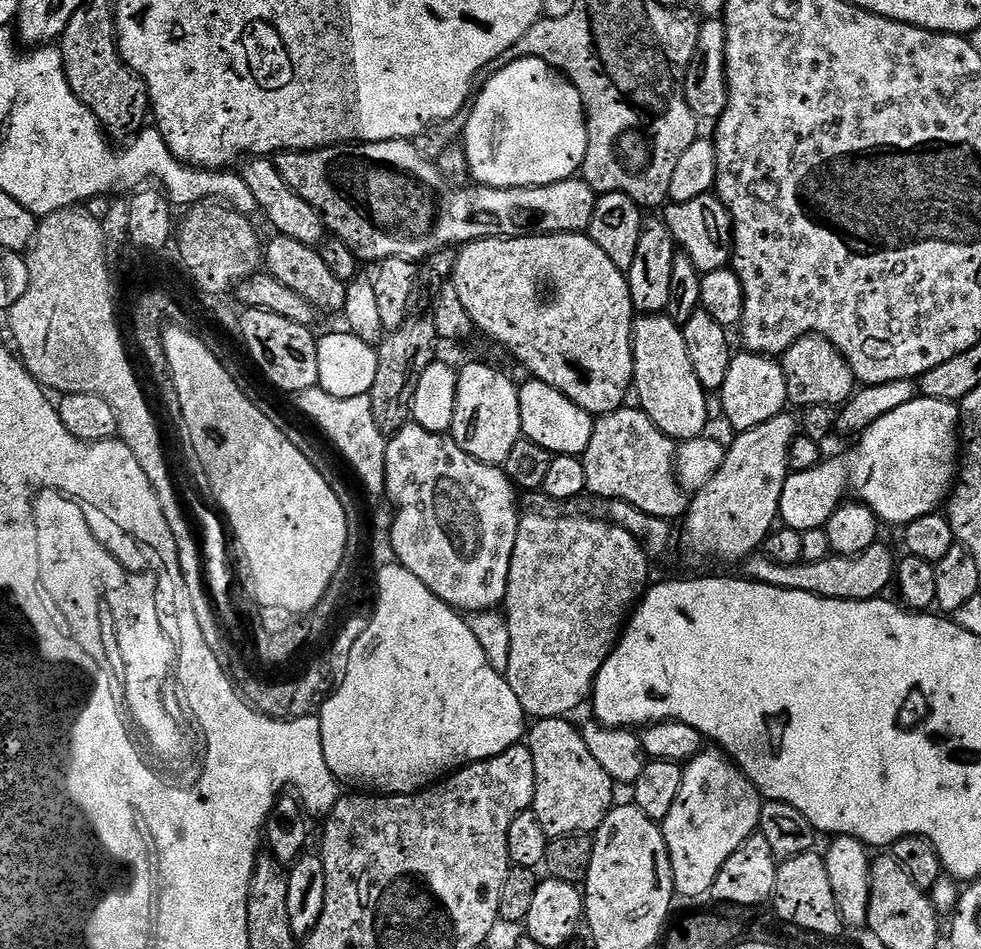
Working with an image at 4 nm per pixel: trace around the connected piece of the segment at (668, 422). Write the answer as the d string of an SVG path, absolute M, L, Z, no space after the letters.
M644 314L632 326L632 361L634 362L634 396L637 396L640 411L645 412L671 440L683 442L705 435L709 431L708 416L709 393L704 391L694 366L690 366L690 354L686 354L686 338L681 325L675 324L667 314Z

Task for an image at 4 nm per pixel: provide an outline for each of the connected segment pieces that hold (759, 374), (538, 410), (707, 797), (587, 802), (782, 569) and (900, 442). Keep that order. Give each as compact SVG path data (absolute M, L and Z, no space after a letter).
M747 350L733 355L730 362L730 374L721 386L718 397L723 408L723 419L736 428L737 433L749 432L751 428L770 422L770 418L781 415L788 404L786 378L779 363L771 356L758 356Z
M528 378L525 384L521 383L519 390L521 433L557 456L583 457L586 446L590 446L590 434L594 423L592 413L570 402L570 398L554 390L554 386L535 378Z
M715 746L705 747L683 769L682 790L678 790L670 814L662 821L662 831L670 854L676 896L696 900L711 893L718 870L726 866L726 858L742 842L757 835L762 797L742 769Z
M555 716L549 720L536 720L527 729L526 743L534 762L534 798L531 812L542 822L542 830L549 838L558 836L579 836L595 833L606 814L614 806L612 788L614 782L602 766L590 754L584 741L584 733L579 727L571 724L571 719Z
M877 542L853 556L829 554L822 562L801 562L794 566L782 566L766 555L753 554L746 561L746 576L758 584L778 586L782 590L802 590L831 600L874 600L893 587L896 565L891 550L883 542Z
M917 398L906 402L906 406L898 406L898 410L886 414L886 418L878 418L878 422L874 422L867 430L859 433L855 441L856 448L850 449L845 456L836 456L833 460L825 459L805 472L791 473L782 490L779 519L799 533L823 528L834 514L834 510L852 497L865 504L875 514L877 521L908 524L904 528L903 551L914 558L922 558L936 565L958 543L947 515L928 515L939 504L941 507L947 501L954 487L958 475L959 427L960 410L951 400Z

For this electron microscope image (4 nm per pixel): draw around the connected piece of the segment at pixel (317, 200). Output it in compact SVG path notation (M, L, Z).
M383 140L373 144L353 142L306 152L282 152L275 157L274 163L280 177L320 213L327 231L335 239L346 242L361 262L390 258L423 262L435 252L472 244L475 240L554 232L583 233L598 199L598 193L582 178L537 188L487 188L485 184L452 188L443 180L435 163L420 153L415 143L406 140Z

